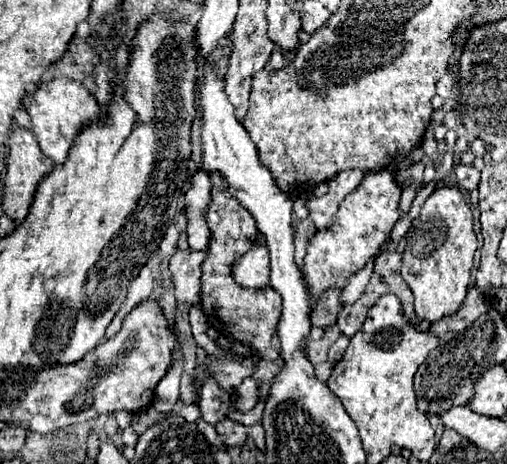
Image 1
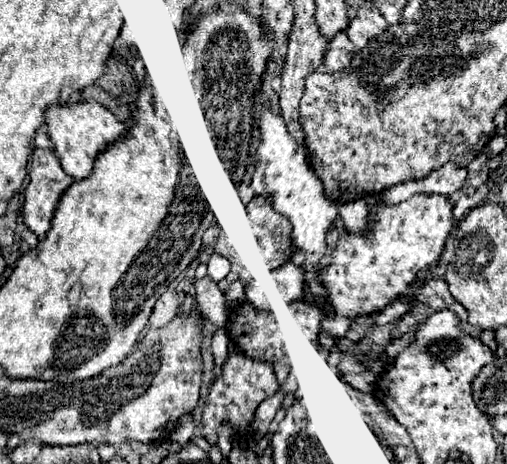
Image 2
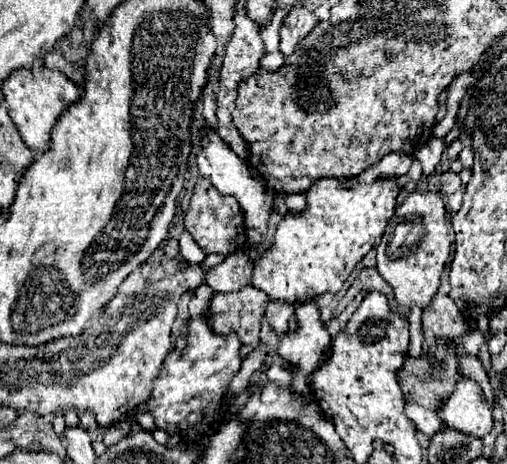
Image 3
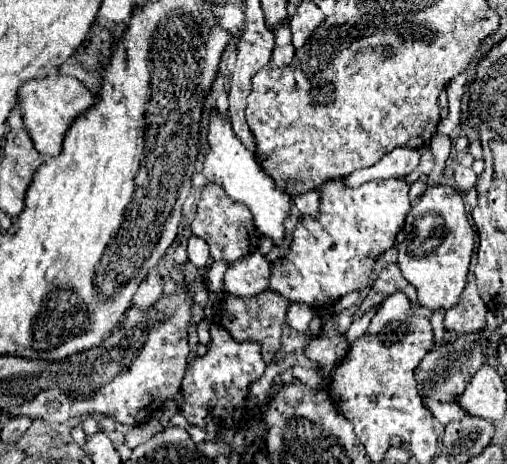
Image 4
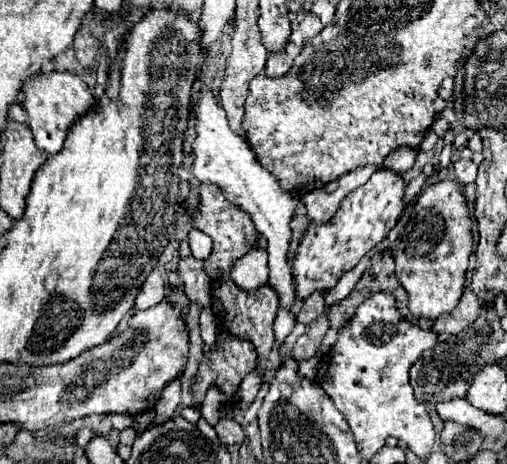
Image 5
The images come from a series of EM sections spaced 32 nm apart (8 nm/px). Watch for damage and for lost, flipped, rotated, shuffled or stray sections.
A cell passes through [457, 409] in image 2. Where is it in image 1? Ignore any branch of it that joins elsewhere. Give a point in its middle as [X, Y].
[376, 384]

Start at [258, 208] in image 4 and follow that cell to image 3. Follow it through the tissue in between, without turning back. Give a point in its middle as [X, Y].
[219, 164]

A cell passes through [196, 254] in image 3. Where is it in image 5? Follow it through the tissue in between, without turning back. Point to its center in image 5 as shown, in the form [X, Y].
[201, 246]

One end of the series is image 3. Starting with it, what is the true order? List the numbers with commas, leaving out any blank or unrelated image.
3, 4, 2, 5, 1

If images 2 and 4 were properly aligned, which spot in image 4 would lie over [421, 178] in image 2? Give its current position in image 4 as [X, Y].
[371, 165]

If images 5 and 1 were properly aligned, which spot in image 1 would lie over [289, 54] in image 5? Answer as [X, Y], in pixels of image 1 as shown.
[297, 45]

